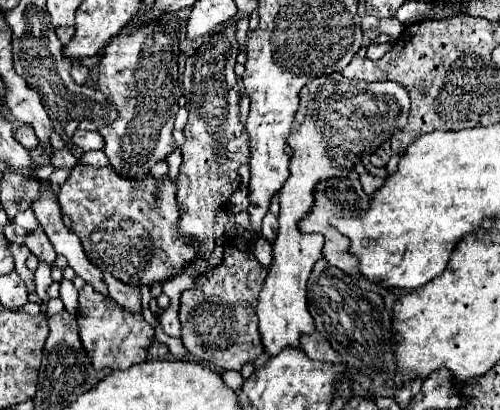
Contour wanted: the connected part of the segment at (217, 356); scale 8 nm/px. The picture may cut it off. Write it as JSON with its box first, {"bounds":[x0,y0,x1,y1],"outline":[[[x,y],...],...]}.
{"bounds":[179,242,267,370],"outline":[[[223,242],[223,260],[219,266],[201,272],[195,286],[181,294],[179,320],[183,326],[183,344],[197,360],[215,368],[241,370],[245,362],[253,362],[263,352],[257,318],[257,296],[261,292],[267,270],[247,250],[239,250],[235,242]]]}

